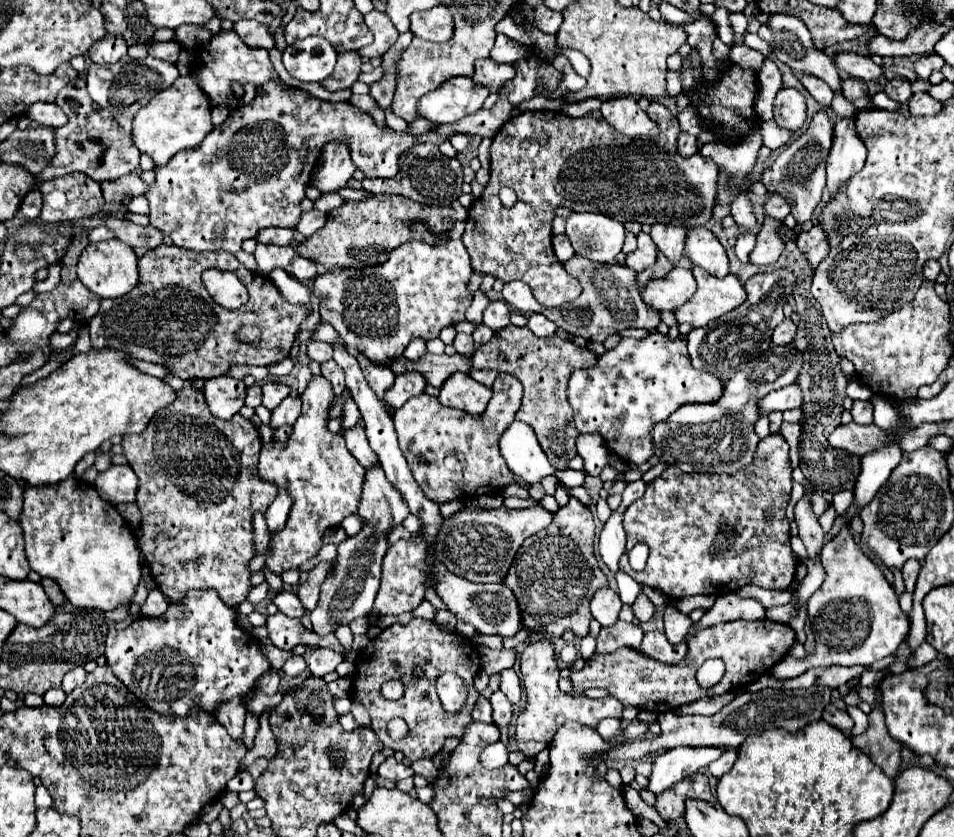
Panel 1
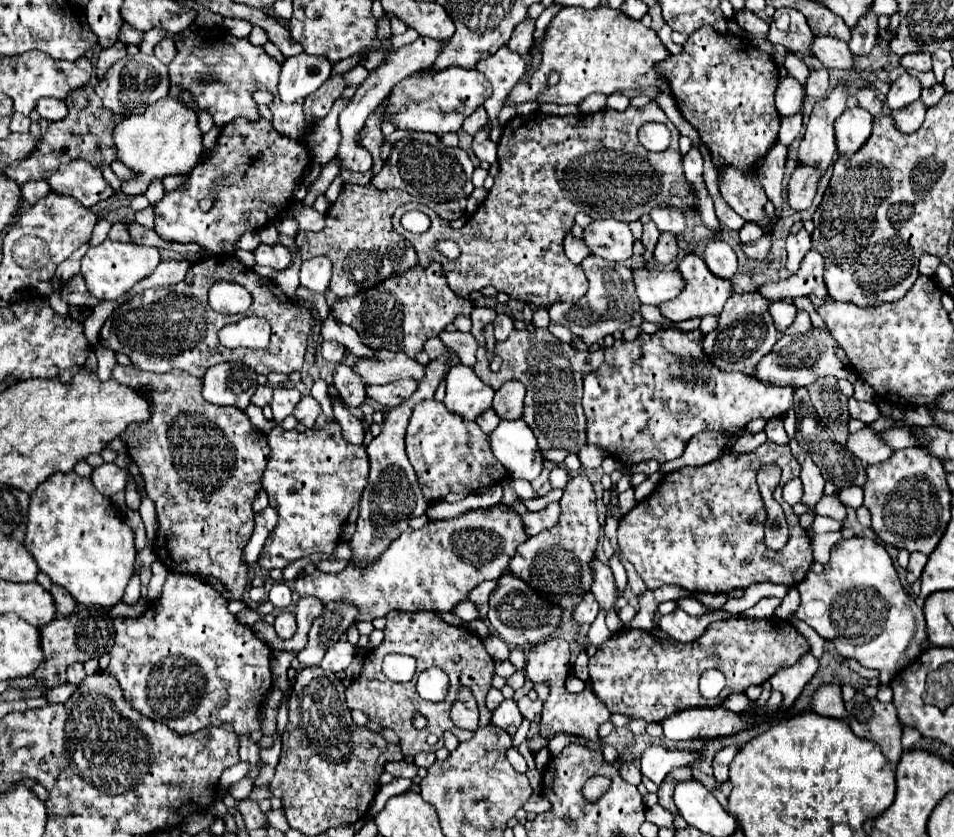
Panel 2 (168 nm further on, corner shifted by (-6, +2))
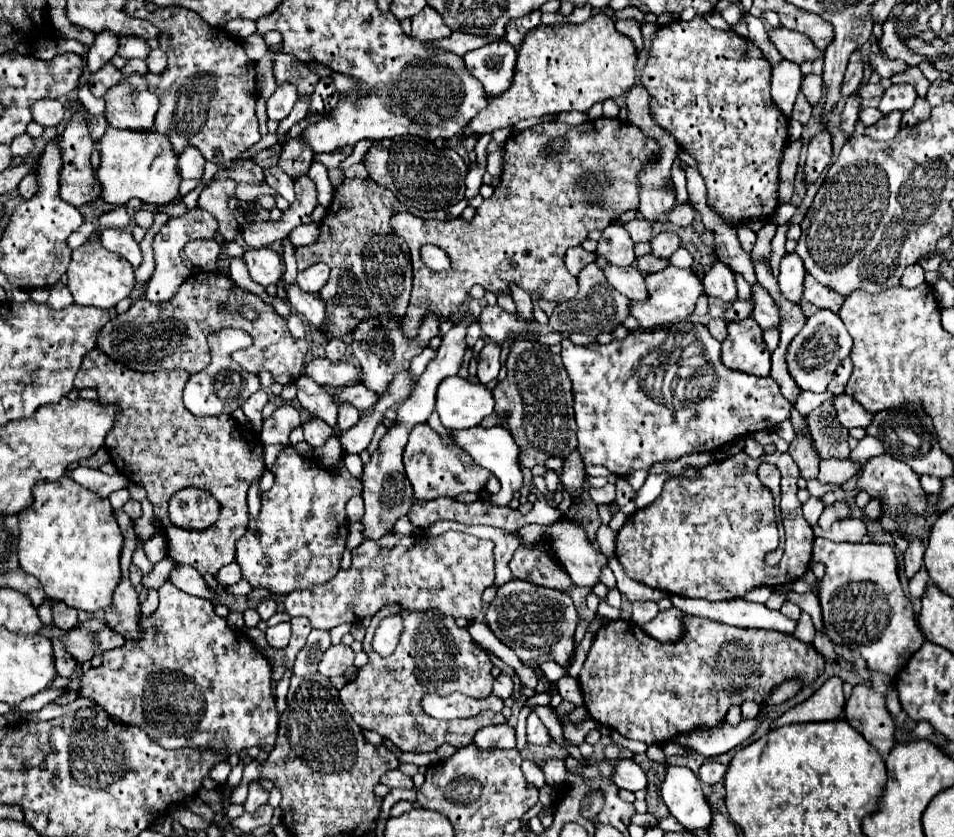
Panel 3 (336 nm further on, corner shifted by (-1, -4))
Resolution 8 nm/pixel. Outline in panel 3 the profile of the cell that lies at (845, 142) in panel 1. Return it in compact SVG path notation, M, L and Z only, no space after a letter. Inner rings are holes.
M849 97L845 103L845 109L841 113L841 131L849 139L855 131L855 123L859 121L859 111L861 110L861 99L859 97Z

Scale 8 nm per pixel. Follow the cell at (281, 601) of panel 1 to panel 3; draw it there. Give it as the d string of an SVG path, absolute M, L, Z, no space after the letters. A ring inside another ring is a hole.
M263 599L263 601L257 605L257 611L259 611L261 619L267 621L271 615L277 613L277 601L275 601L275 599Z

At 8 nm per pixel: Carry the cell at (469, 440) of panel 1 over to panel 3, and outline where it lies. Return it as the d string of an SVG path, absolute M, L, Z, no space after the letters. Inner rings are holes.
M427 423L413 427L403 453L403 463L407 477L413 485L415 499L419 501L431 501L437 497L457 497L459 493L467 491L479 493L491 479L491 471L485 471L483 467L475 465L473 459L469 459L469 455L455 441L449 441L445 445L441 435L433 431Z

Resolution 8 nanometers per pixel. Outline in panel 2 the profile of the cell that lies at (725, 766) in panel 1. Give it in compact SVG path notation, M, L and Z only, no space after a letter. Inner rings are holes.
M730 745L730 747L720 749L720 751L714 755L712 769L714 769L714 779L716 779L718 783L728 781L728 763L734 759L736 753L738 753L738 749L736 749L734 745Z

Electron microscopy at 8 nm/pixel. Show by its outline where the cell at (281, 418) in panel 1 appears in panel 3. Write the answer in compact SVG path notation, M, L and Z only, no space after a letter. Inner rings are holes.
M317 417L307 419L305 423L301 423L301 427L303 427L303 433L305 433L305 441L311 443L313 447L323 445L325 439L333 435L333 431L329 431L329 425L321 423L321 419L317 419Z

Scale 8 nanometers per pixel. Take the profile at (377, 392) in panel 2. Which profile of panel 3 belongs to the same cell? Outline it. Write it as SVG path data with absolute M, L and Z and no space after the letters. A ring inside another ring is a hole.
M355 383L355 385L349 385L349 387L345 387L345 389L341 389L339 391L339 395L335 395L333 397L335 399L335 403L339 405L339 403L351 403L351 405L355 405L359 411L365 411L365 409L371 409L381 397L375 393L375 391L371 391L371 389L367 389L363 383Z

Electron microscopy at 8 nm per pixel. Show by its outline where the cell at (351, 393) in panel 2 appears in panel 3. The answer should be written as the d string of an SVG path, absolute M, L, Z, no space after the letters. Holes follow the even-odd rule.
M341 403L341 407L339 407L339 419L337 419L341 431L347 431L349 427L353 427L353 425L359 421L359 417L361 417L361 415L359 415L359 411L357 411L353 405Z

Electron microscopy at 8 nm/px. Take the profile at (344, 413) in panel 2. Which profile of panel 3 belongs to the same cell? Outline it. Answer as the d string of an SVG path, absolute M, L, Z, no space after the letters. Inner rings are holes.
M299 377L297 379L297 399L301 403L301 407L305 411L309 411L311 415L317 415L319 419L323 419L325 423L329 423L329 427L333 429L335 435L339 435L339 427L337 427L337 403L333 401L333 397L317 383L313 383L313 379Z

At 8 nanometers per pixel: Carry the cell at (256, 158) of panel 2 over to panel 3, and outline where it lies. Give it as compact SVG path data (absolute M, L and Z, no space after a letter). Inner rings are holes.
M189 209L185 215L181 217L173 217L169 219L159 233L153 239L153 251L155 251L155 273L149 279L149 287L145 291L145 299L149 301L165 301L171 299L177 293L177 287L189 277L189 269L183 265L181 259L181 249L189 243L189 241L197 241L197 239L215 239L215 235L219 233L219 223L217 219L205 211L205 209Z

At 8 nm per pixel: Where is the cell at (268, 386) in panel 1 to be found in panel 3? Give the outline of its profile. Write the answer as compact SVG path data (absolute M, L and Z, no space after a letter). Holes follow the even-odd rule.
M281 403L275 413L263 421L261 441L265 445L285 445L289 441L289 433L301 425L301 413L291 403Z

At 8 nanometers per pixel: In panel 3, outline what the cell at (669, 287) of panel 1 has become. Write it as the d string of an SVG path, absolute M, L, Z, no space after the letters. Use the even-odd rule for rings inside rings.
M607 265L605 267L605 275L607 281L621 291L623 295L627 295L631 301L645 301L649 297L647 285L645 285L645 277L637 267L617 267L617 265Z

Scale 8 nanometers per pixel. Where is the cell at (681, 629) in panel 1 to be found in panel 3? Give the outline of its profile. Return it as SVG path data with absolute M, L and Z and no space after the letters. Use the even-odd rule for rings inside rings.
M675 607L669 611L661 611L653 621L643 625L643 631L661 643L675 643L685 631L683 611L677 611Z

